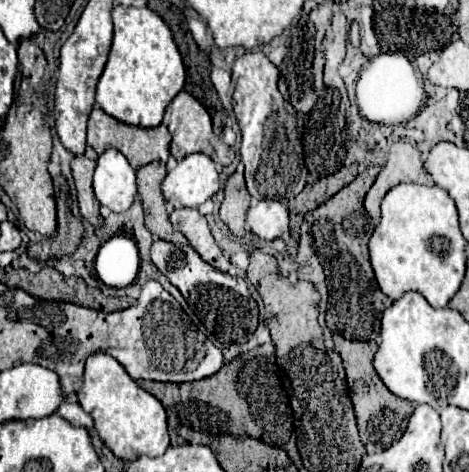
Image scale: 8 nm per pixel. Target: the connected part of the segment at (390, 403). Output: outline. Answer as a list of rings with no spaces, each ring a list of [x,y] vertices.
[[[334,336],[336,342],[336,352],[340,352],[342,360],[344,360],[344,368],[346,368],[346,380],[350,386],[350,398],[354,402],[354,410],[356,410],[356,420],[358,420],[358,428],[360,428],[360,438],[362,444],[366,446],[368,454],[376,454],[382,452],[386,448],[392,446],[392,442],[400,440],[408,418],[412,416],[416,402],[398,398],[396,394],[392,394],[384,382],[380,380],[380,376],[376,374],[372,360],[374,354],[378,350],[376,342],[360,342],[360,340],[346,340],[342,336]]]

